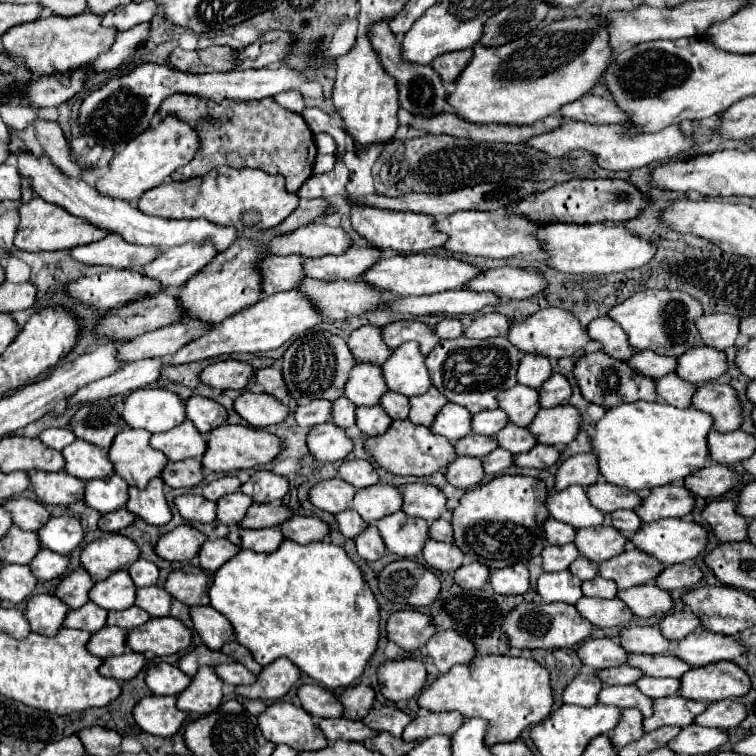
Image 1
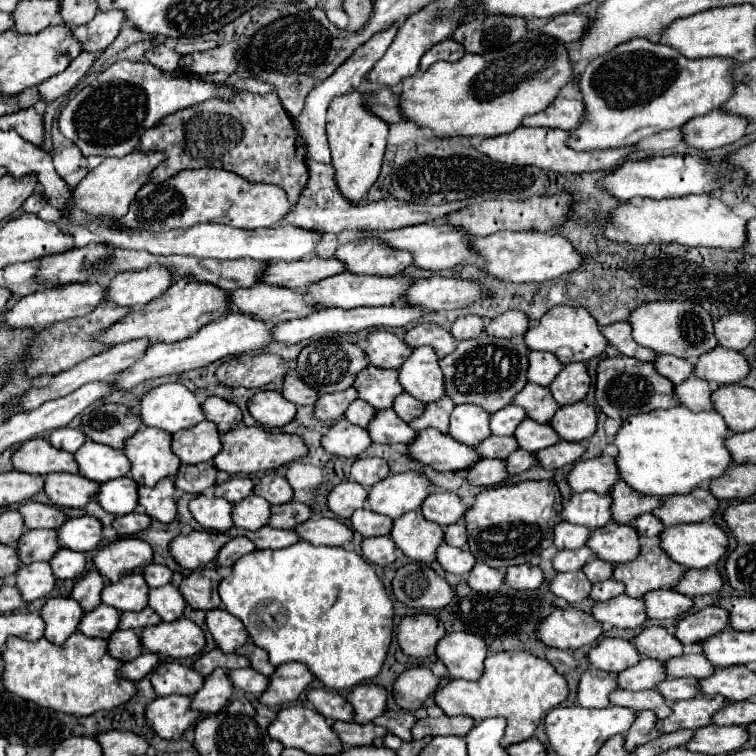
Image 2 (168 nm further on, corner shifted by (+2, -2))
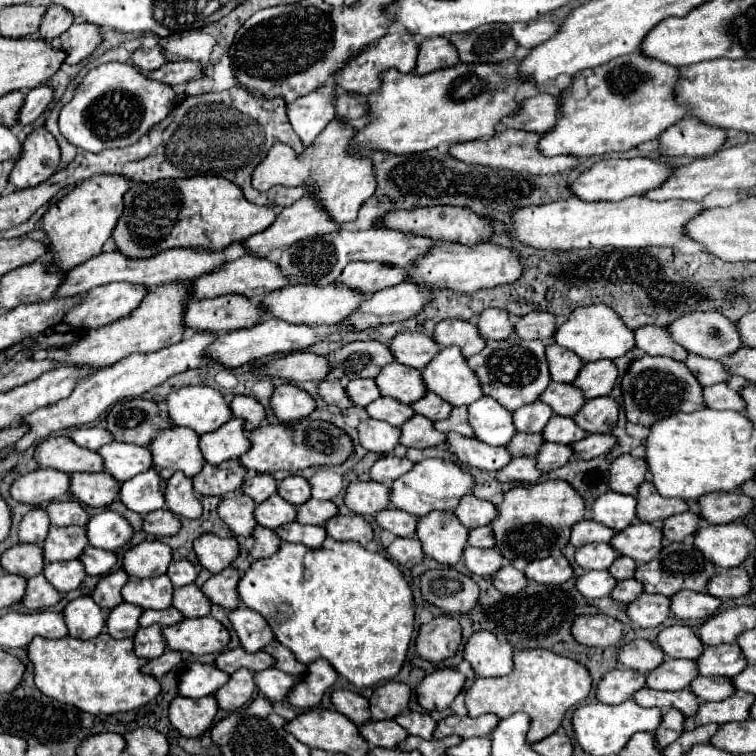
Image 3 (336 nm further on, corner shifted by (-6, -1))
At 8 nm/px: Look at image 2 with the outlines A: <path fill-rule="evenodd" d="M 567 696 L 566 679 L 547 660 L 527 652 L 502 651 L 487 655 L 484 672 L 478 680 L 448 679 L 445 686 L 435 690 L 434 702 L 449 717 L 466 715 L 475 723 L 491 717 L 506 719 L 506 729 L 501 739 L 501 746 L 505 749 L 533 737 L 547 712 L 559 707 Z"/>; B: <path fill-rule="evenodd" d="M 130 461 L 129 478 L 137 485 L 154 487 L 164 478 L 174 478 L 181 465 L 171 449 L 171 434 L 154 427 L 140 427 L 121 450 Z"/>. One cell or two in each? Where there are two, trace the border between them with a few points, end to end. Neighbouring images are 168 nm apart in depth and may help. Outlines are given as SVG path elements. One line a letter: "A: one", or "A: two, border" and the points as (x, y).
A: one
B: one

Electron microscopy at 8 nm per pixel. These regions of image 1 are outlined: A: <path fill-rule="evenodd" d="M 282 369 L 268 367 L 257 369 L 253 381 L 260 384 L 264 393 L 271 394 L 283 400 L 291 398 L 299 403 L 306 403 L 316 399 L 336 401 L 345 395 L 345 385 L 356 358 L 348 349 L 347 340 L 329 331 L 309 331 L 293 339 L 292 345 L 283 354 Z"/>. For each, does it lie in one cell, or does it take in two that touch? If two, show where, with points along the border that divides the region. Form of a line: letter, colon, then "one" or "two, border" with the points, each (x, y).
A: two, border (281, 370), (280, 373), (284, 385), (290, 396)

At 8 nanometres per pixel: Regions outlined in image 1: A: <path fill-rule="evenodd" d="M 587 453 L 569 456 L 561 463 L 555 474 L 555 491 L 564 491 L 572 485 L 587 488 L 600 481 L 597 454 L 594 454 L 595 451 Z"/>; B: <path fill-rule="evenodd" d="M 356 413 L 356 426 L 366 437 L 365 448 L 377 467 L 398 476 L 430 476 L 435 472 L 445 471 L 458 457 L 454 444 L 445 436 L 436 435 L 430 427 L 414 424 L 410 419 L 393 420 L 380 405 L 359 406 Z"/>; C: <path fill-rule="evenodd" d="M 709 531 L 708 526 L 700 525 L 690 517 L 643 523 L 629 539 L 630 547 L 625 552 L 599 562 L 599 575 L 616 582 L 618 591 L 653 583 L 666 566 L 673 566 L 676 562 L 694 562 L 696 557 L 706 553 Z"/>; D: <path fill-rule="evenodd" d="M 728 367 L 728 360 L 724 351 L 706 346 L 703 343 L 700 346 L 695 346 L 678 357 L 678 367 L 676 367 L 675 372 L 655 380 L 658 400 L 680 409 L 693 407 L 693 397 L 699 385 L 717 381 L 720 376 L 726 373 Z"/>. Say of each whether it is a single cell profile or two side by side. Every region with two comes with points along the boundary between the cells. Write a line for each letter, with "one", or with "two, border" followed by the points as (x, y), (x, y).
A: one
B: two, border (393, 420), (384, 433), (366, 438)
C: two, border (630, 546), (632, 545), (649, 553), (661, 561), (664, 567)
D: two, border (675, 373), (683, 379), (698, 385)

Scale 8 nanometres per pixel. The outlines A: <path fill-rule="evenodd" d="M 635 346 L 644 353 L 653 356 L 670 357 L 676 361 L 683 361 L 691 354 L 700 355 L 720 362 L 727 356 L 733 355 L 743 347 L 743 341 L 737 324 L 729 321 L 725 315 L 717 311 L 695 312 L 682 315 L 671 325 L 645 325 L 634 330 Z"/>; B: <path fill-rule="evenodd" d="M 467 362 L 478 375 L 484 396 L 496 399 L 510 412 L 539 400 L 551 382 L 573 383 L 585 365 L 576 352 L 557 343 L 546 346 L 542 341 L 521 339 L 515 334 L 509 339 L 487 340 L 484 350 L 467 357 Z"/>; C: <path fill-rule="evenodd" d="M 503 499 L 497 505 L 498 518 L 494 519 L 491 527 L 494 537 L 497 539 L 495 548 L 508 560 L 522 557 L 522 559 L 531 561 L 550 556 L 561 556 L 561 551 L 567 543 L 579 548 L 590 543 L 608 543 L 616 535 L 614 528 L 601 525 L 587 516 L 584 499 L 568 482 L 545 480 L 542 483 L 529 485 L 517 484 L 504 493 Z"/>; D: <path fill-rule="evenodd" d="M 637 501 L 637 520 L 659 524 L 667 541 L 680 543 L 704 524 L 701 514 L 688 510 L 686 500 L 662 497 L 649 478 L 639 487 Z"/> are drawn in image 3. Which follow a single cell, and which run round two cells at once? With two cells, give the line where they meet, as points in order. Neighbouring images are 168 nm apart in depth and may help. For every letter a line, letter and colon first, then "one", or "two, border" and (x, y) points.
A: two, border (667, 327), (666, 330), (669, 334), (691, 353)
B: two, border (547, 346), (544, 349), (544, 353), (551, 381)
C: two, border (586, 516), (571, 527), (569, 542)
D: two, border (687, 510), (670, 515), (660, 525)

